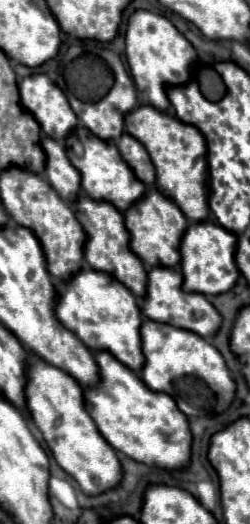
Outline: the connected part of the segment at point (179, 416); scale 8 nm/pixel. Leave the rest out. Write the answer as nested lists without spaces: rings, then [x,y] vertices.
[[[95,353],[101,369],[99,385],[85,391],[85,405],[93,417],[99,433],[115,451],[161,469],[183,469],[191,459],[191,429],[187,417],[179,411],[173,397],[167,393],[153,393],[139,375],[119,363],[111,353]]]

